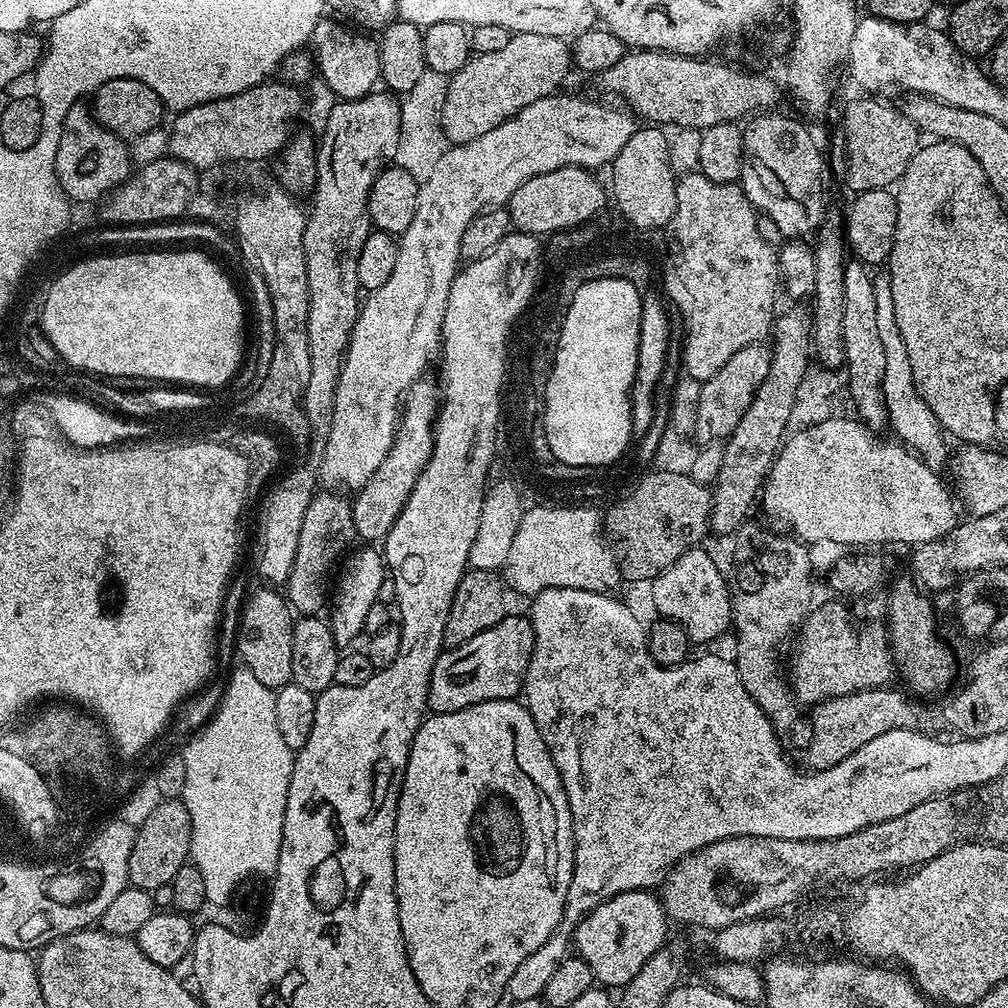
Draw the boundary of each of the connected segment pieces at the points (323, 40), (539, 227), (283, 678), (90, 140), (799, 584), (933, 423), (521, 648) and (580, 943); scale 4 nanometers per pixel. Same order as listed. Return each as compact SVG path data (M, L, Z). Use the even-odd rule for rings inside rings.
M322 18L312 31L310 41L314 62L319 74L334 91L337 99L359 100L375 89L380 77L379 45L365 33L348 30L335 19Z
M559 168L522 182L506 205L511 227L521 234L544 238L595 221L604 208L606 188L592 176L586 168Z
M260 586L260 589L249 591L247 600L240 614L240 625L237 626L235 655L240 655L239 663L250 670L250 674L254 674L254 678L258 678L258 682L262 682L262 686L273 690L280 690L280 687L286 685L292 678L292 625L294 623L294 613L285 597L280 596L275 587Z
M83 103L75 104L64 119L62 142L58 142L56 159L56 177L69 201L77 205L95 205L124 183L133 171L134 165L127 143L112 132L107 132Z
M745 522L740 525L738 531L735 533L734 539L736 539L736 584L734 580L734 587L731 589L732 593L732 628L734 633L736 632L736 656L734 655L734 663L738 674L742 678L742 686L746 686L746 690L751 692L753 696L760 701L760 704L764 705L764 708L768 710L768 721L772 723L773 728L776 729L776 735L781 738L787 738L796 727L801 726L802 719L799 718L795 712L795 708L792 705L792 700L788 701L787 693L784 693L784 686L782 680L777 680L776 676L773 676L773 669L775 668L776 657L773 653L776 652L776 646L780 640L784 639L784 633L788 632L788 629L792 627L792 624L796 624L797 620L800 620L801 616L804 616L805 608L808 608L808 582L814 576L814 570L812 570L812 556L809 545L796 539L791 534L785 534L783 531L771 532L768 528L763 528L760 524L752 524L753 522Z
M873 279L872 286L878 312L878 334L882 337L882 346L886 350L886 370L884 371L882 390L884 391L884 405L888 411L888 424L901 436L899 439L912 452L919 454L923 461L932 468L940 470L943 464L945 467L950 452L944 449L945 437L942 435L940 423L934 418L930 406L926 406L926 402L920 397L914 386L910 358L906 354L906 346L898 334L898 322L894 318L894 294L890 290L887 279Z
M505 615L490 630L474 634L470 642L462 642L441 652L434 662L432 684L428 688L428 706L433 713L453 712L478 702L514 700L521 695L524 675L534 646L532 621L527 615Z
M648 890L623 892L580 919L574 928L574 952L592 967L592 975L605 989L620 990L630 983L655 952L669 939L670 921L659 895Z

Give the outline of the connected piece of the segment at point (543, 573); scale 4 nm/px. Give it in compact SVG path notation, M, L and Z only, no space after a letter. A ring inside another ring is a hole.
M532 506L515 531L514 542L502 569L507 587L521 592L525 598L551 588L581 588L607 593L622 584L622 569L615 547L603 540L595 528L602 524L588 508L569 506Z

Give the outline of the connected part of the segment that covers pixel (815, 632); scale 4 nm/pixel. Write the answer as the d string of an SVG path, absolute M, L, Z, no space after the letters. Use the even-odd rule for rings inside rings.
M837 599L827 611L819 612L811 620L809 633L806 634L804 644L801 644L800 657L797 660L797 687L804 700L810 700L815 705L824 703L828 695L842 696L866 691L873 688L883 688L894 676L892 649L888 646L888 633L885 625L868 624L865 628L856 629L852 625L852 616L848 613L847 603Z

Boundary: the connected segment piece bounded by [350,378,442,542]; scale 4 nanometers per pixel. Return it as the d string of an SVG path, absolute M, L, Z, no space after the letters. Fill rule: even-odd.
M421 378L408 389L408 395L402 401L402 415L396 429L396 437L382 458L382 466L374 470L370 482L362 486L351 497L352 517L357 537L364 542L380 542L394 526L398 514L406 506L412 488L418 482L420 471L432 453L432 433L436 422L436 414L442 396L428 378ZM376 540L376 541L372 541Z

